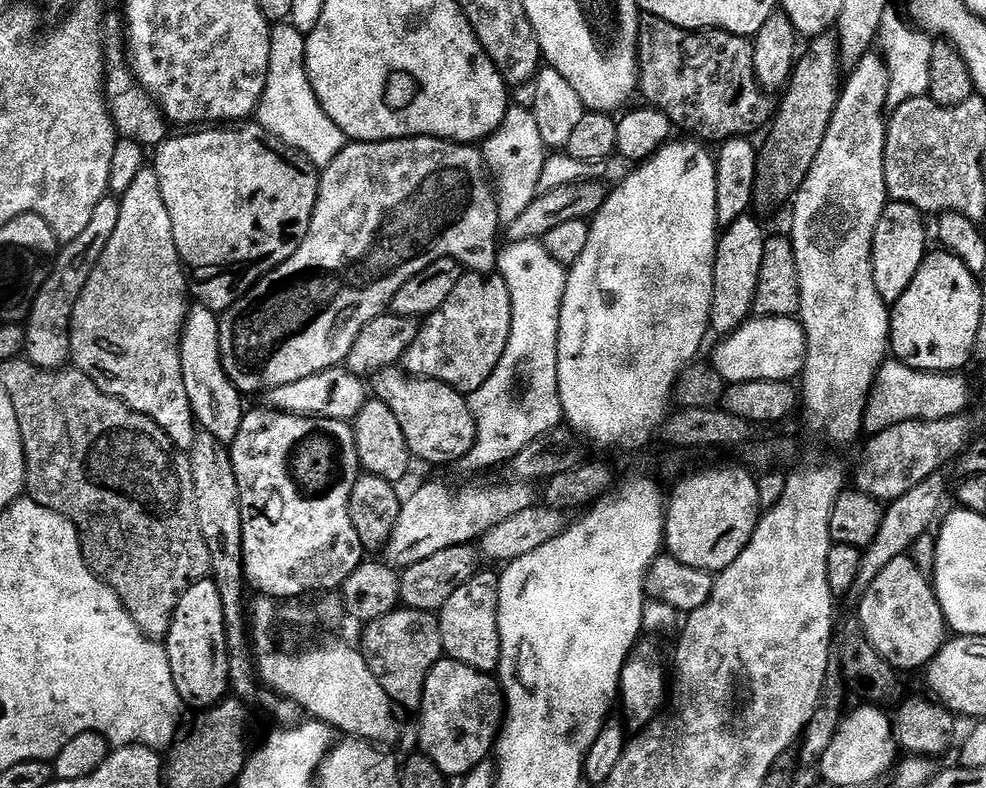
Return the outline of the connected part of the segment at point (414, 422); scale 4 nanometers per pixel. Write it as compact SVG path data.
M399 367L384 368L377 372L370 384L375 399L386 402L390 410L394 410L394 418L398 418L398 426L402 426L402 434L406 434L408 451L417 461L429 460L432 464L448 464L451 460L464 460L468 451L476 445L476 420L465 393L457 392L449 384L437 380L424 380L421 376L410 376Z

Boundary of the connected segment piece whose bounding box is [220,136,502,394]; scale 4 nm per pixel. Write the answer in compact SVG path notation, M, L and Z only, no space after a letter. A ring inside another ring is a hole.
M408 136L405 140L377 140L375 142L349 143L330 162L328 168L319 173L320 189L314 206L314 214L310 222L310 230L303 243L294 250L286 262L277 268L271 268L253 288L249 288L243 296L239 296L220 316L220 357L226 374L234 374L234 386L241 393L263 393L269 388L286 385L286 382L298 382L298 378L310 378L310 374L318 374L327 368L343 365L350 354L350 346L354 346L354 338L374 318L385 315L391 309L394 294L414 278L414 274L422 274L430 262L438 262L442 258L457 260L465 269L473 272L491 273L498 264L498 247L496 235L501 235L500 201L493 177L484 163L484 154L479 147L471 144L455 144L453 140L439 140L433 136Z

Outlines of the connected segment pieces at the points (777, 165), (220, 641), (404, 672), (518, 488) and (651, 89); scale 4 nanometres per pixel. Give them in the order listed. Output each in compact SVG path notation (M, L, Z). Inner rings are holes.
M829 30L820 36L811 37L807 44L808 49L799 53L796 66L792 69L792 79L788 81L788 87L783 93L785 96L780 104L780 113L777 116L775 113L770 124L772 133L768 136L769 142L776 145L768 156L767 175L773 181L792 180L793 189L800 188L806 174L810 174L810 166L814 166L814 158L822 146L822 138L826 138L826 130L830 130L830 118L834 118L834 110L842 91L837 33ZM784 136L792 136L788 144L780 144Z
M211 578L196 581L180 595L174 618L170 622L166 647L170 674L185 705L210 706L229 695L229 685L220 684L220 676L222 680L230 655L228 633L224 627L222 598L218 594L218 586Z
M400 606L384 617L368 622L363 630L362 651L380 685L388 691L393 701L400 703L401 700L408 704L412 700L413 703L412 687L415 684L417 687L418 678L427 676L429 670L442 659L439 619L433 613Z
M511 483L492 484L489 488L464 488L456 493L442 484L422 485L409 500L407 498L401 503L392 534L382 548L383 563L392 570L403 570L414 566L414 562L422 562L422 558L430 558L430 554L438 554L438 550L450 550L479 541L486 530L530 507L529 485Z
M647 14L641 15L640 18L640 39L638 41L638 92L645 96L647 103L651 107L662 110L662 114L666 114L671 118L673 125L677 129L685 128L685 133L691 134L693 137L699 138L701 141L716 140L715 142L723 142L731 140L734 136L751 137L751 132L756 132L760 127L767 125L770 120L770 112L768 116L768 104L763 100L762 89L756 82L754 74L754 58L752 57L752 45L745 37L732 36L729 32L721 32L719 30L689 30L679 28L670 22L666 22L657 16Z

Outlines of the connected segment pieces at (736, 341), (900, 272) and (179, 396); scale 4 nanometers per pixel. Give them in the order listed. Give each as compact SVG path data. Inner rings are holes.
M791 316L749 319L721 340L710 364L729 385L755 380L795 381L804 371L804 327Z
M890 202L882 210L882 218L878 218L878 230L874 230L874 246L872 247L872 269L874 270L874 286L878 286L878 294L885 304L891 306L906 294L906 286L918 274L926 253L929 251L928 232L924 229L925 217L910 204Z
M145 166L141 169L138 176L134 178L134 182L130 185L130 190L126 190L122 194L120 213L118 214L118 226L114 226L114 234L110 234L110 242L106 242L106 250L102 250L102 254L98 258L98 262L94 266L94 270L90 274L86 286L82 290L82 294L74 306L71 331L72 355L70 360L74 365L75 371L86 374L86 378L90 378L90 382L94 382L94 386L98 386L98 390L102 390L106 394L118 398L123 404L130 406L138 414L150 418L165 432L170 438L170 442L174 442L174 446L181 450L191 448L198 431L192 415L190 398L186 398L186 382L182 382L180 332L184 329L184 317L186 315L184 296L186 300L186 269L181 264L180 255L174 246L174 230L170 222L170 210L166 210L166 202L162 202L162 190L158 186L158 174L156 173L155 167Z

